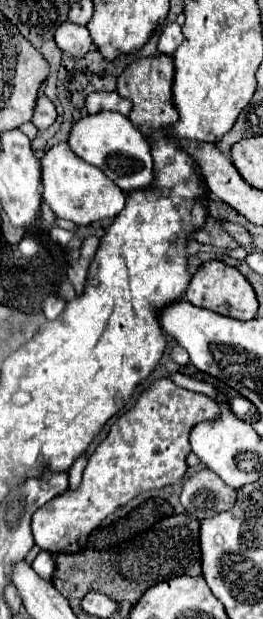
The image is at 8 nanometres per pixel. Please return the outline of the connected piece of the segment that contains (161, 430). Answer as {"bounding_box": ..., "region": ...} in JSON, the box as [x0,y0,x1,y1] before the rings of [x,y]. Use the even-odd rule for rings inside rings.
{"bounding_box":[32,379,218,553],"region":[[[156,379],[150,385],[150,389],[142,393],[138,403],[110,427],[108,437],[96,447],[94,455],[90,457],[82,473],[82,485],[78,487],[78,491],[66,491],[54,497],[32,515],[32,535],[34,535],[36,545],[48,553],[68,553],[72,545],[70,541],[86,543],[88,535],[102,523],[104,517],[108,517],[120,505],[126,505],[140,491],[160,489],[160,487],[180,481],[188,469],[186,455],[190,453],[190,443],[188,443],[190,429],[200,421],[214,419],[216,415],[218,415],[218,407],[206,395],[182,389],[172,379]]]}

